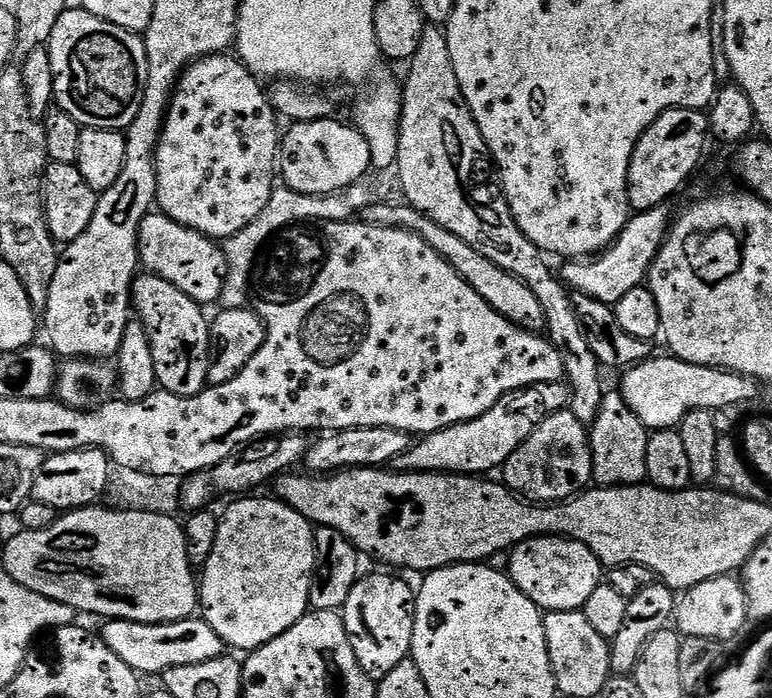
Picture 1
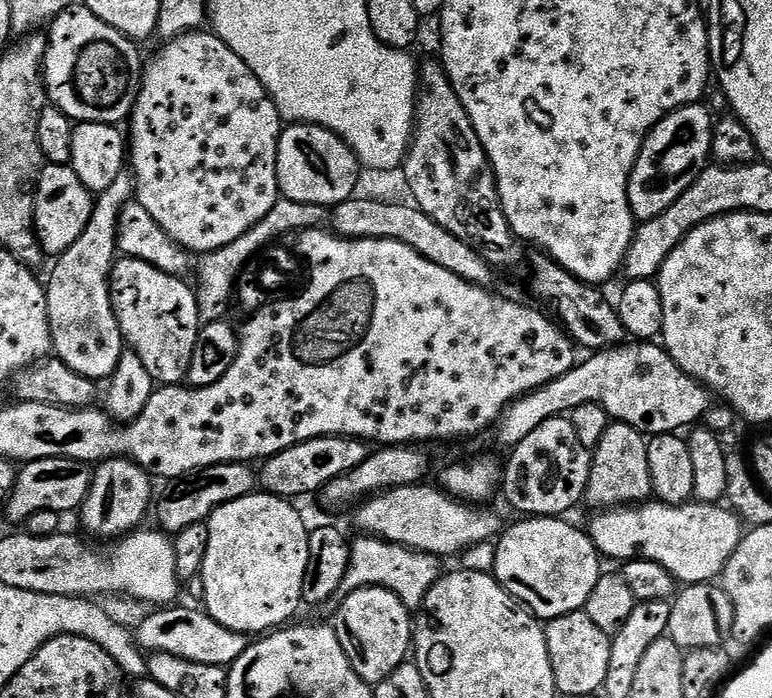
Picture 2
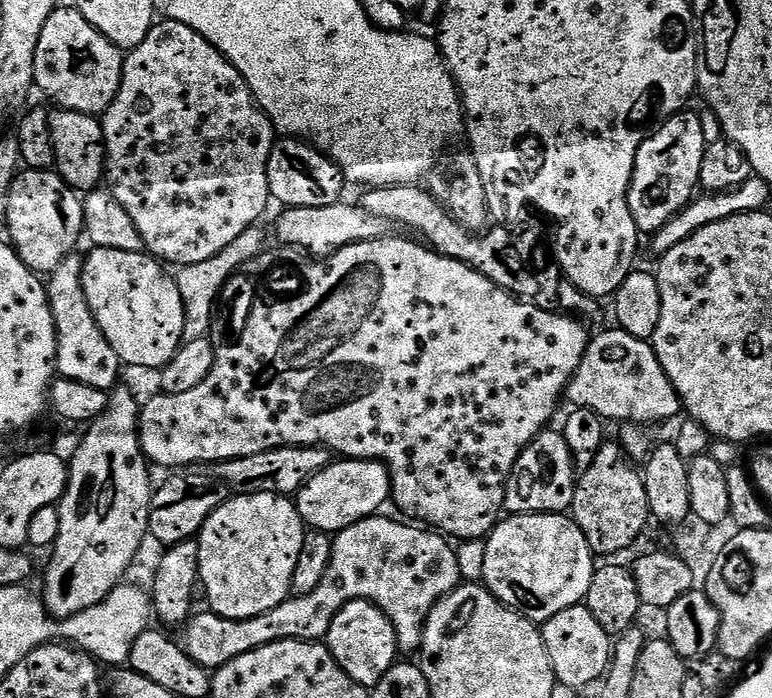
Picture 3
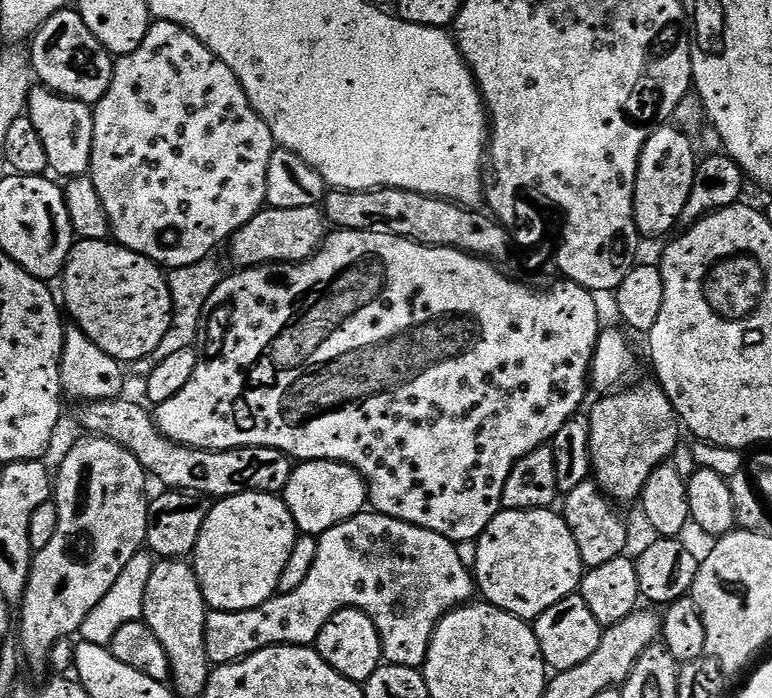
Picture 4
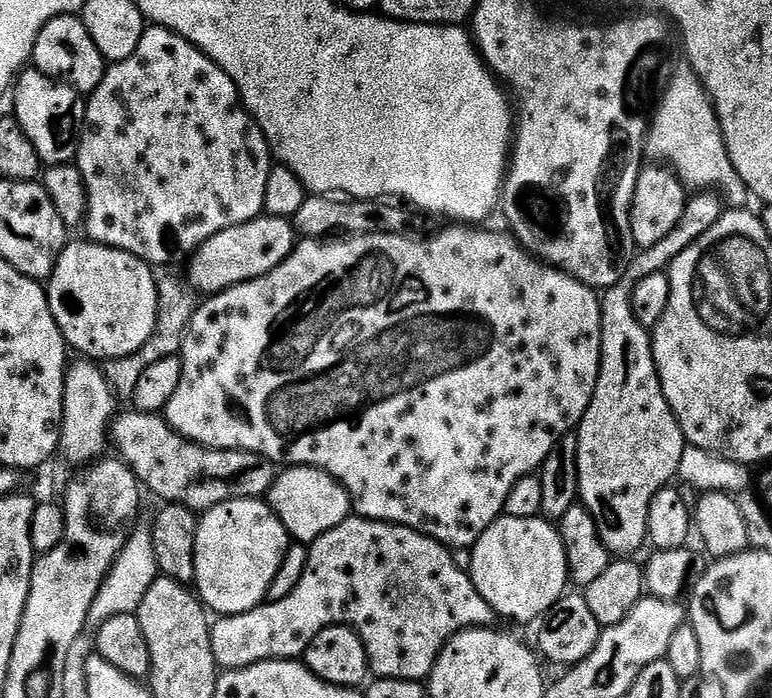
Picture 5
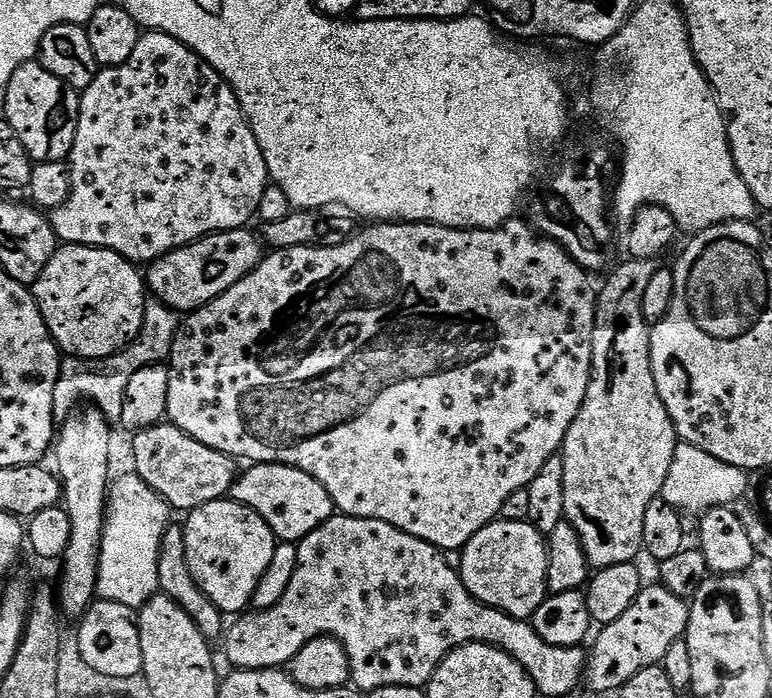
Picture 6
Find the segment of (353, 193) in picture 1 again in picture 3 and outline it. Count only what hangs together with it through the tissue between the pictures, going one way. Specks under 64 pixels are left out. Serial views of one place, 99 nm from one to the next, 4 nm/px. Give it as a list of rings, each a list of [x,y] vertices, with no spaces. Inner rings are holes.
[[[253,226],[245,230],[226,250],[214,254],[214,258],[206,258],[206,262],[194,262],[183,265],[175,273],[178,294],[182,294],[186,326],[184,327],[185,341],[202,339],[212,331],[214,317],[218,312],[218,301],[221,299],[224,286],[248,263],[265,251],[263,227]]]

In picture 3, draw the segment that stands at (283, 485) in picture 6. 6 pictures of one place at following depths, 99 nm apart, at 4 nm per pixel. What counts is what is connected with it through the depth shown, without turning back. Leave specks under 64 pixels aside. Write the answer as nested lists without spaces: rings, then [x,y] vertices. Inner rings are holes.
[[[340,458],[327,464],[323,473],[312,476],[297,495],[300,514],[307,527],[315,531],[335,534],[355,520],[375,516],[392,494],[392,478],[387,464],[379,460]]]

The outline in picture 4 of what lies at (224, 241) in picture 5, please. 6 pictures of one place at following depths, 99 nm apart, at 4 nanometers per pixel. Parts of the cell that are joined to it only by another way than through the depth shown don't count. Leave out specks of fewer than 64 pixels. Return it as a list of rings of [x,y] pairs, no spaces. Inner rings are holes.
[[[265,207],[253,220],[233,234],[230,247],[240,266],[287,266],[311,260],[320,251],[330,228],[319,207],[278,210]]]

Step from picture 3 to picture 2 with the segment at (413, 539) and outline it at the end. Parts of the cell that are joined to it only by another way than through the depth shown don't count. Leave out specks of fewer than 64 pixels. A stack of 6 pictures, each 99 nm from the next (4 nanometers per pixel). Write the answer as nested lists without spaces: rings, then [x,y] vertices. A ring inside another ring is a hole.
[[[367,534],[353,539],[350,550],[350,566],[346,570],[346,578],[342,578],[340,592],[347,594],[359,588],[385,588],[402,600],[410,610],[418,610],[424,605],[426,594],[440,581],[441,561],[428,552],[416,552],[401,544],[392,544],[381,540],[379,536]],[[164,606],[153,616],[148,616],[137,628],[134,628],[136,643],[145,653],[165,652],[174,654],[183,660],[209,664],[219,668],[231,666],[239,656],[248,648],[249,637],[242,632],[235,632],[222,622],[214,622],[208,613],[196,608],[176,608],[177,606]]]

